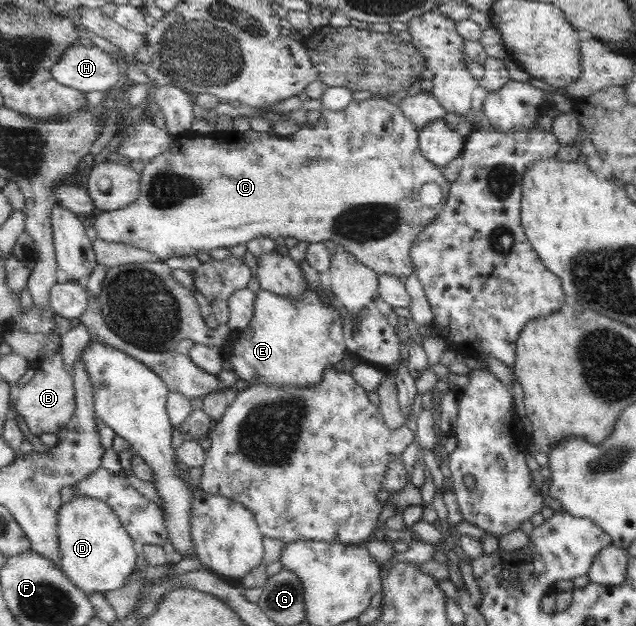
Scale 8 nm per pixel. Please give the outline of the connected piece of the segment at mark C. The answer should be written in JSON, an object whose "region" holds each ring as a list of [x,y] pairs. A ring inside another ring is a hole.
{"region":[[[373,96],[365,101],[353,101],[344,110],[333,110],[323,108],[321,116],[313,125],[302,125],[296,134],[290,136],[280,136],[273,129],[268,132],[255,133],[253,130],[243,132],[243,141],[233,141],[233,137],[227,137],[227,147],[225,147],[225,137],[183,137],[175,135],[175,141],[165,154],[158,155],[157,158],[144,162],[144,168],[141,172],[141,195],[132,205],[123,209],[113,211],[103,211],[96,216],[94,229],[98,238],[111,243],[123,243],[144,249],[147,252],[160,257],[161,261],[169,257],[185,257],[185,255],[197,255],[199,250],[204,252],[213,251],[217,247],[235,247],[235,245],[248,245],[253,239],[259,237],[269,237],[273,240],[277,237],[295,238],[298,241],[309,242],[309,244],[320,242],[334,242],[345,251],[351,252],[359,261],[366,264],[367,267],[374,269],[379,274],[391,274],[394,276],[410,276],[416,270],[414,260],[412,259],[412,247],[418,235],[422,233],[423,228],[434,222],[434,219],[442,213],[445,207],[452,182],[450,182],[443,173],[442,168],[437,167],[426,155],[423,155],[420,147],[419,129],[406,116],[401,107],[393,105],[388,99],[380,99]],[[425,183],[436,183],[440,186],[442,199],[436,205],[423,207],[419,193]]]}

